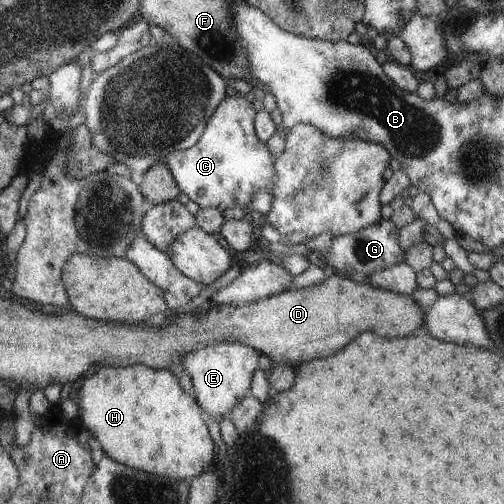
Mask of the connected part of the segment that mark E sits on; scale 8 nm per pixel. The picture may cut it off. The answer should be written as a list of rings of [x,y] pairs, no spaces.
[[[225,341],[189,351],[179,357],[183,371],[189,376],[196,403],[202,411],[216,419],[230,414],[231,408],[248,395],[252,374],[257,369],[257,358],[260,354],[238,342]]]

